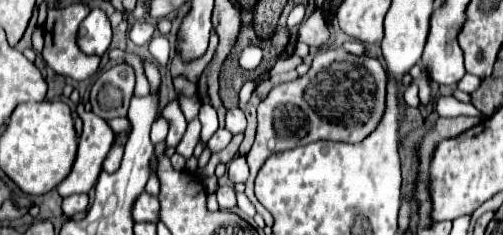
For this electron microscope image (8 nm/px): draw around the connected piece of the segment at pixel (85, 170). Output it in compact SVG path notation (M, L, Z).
M81 107L77 109L77 115L83 119L83 133L79 137L73 169L57 187L61 197L73 193L89 193L95 187L95 181L101 173L101 163L115 141L111 127L101 117L87 113Z

